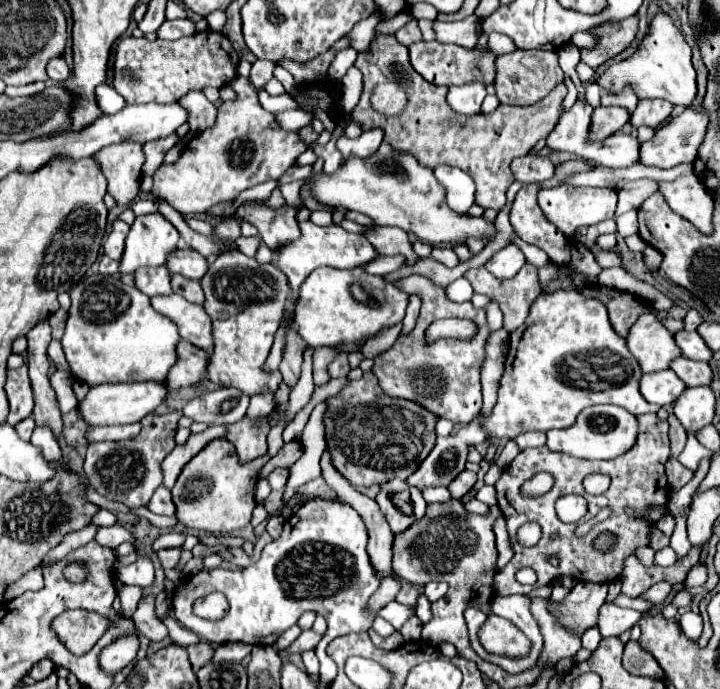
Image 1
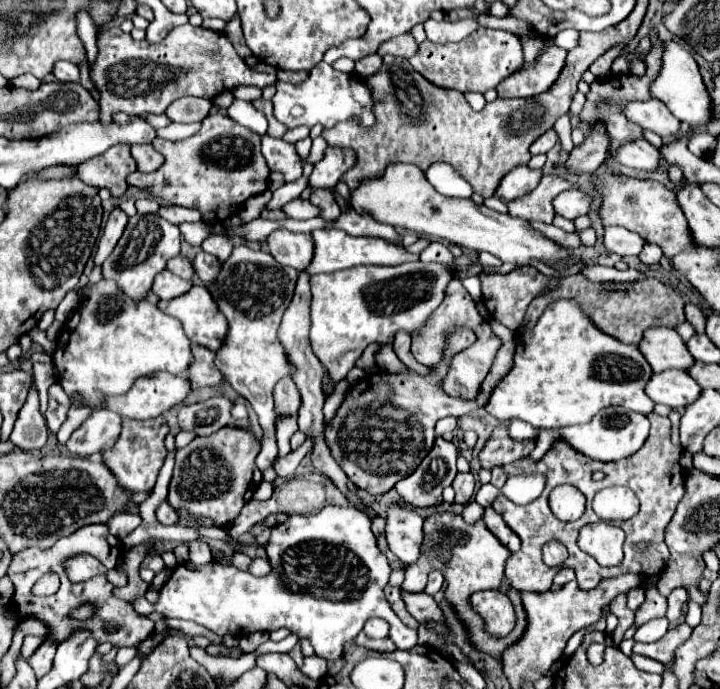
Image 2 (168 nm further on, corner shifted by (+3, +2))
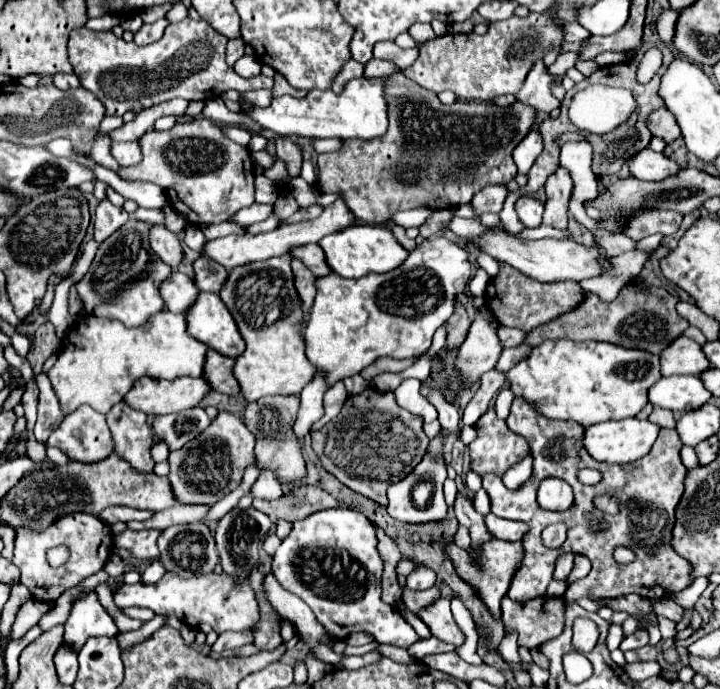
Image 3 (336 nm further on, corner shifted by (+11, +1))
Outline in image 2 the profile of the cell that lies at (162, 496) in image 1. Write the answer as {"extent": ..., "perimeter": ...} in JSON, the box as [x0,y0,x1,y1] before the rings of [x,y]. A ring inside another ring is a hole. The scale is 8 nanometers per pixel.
{"extent":[157,502,177,524],"perimeter":[[[163,502],[161,506],[159,506],[159,510],[157,510],[157,520],[159,520],[159,524],[175,524],[177,522],[177,514],[175,514],[175,510],[167,504],[167,502]]]}

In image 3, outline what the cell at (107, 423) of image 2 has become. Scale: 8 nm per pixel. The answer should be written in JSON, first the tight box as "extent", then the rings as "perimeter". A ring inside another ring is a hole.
{"extent":[47,405,113,463],"perimeter":[[[81,405],[69,413],[61,425],[47,439],[49,445],[59,447],[69,459],[93,463],[113,453],[111,433],[105,423],[105,415],[97,413],[89,405]]]}

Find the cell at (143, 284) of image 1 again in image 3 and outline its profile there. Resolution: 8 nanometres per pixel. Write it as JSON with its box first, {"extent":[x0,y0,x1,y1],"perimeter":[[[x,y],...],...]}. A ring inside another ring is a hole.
{"extent":[159,271,199,313],"perimeter":[[[175,271],[169,279],[165,279],[159,285],[159,293],[165,303],[165,309],[169,309],[173,313],[185,313],[187,307],[195,301],[199,289],[195,287],[193,279]]]}

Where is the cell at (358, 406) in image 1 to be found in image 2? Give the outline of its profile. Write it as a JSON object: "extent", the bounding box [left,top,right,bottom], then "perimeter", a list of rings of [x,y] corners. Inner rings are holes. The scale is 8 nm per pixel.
{"extent":[325,328,515,494],"perimeter":[[[457,328],[450,332],[447,347],[443,353],[443,362],[435,366],[437,372],[433,376],[423,378],[413,370],[407,370],[405,374],[399,374],[399,376],[377,372],[361,378],[357,386],[351,388],[349,396],[345,398],[345,402],[341,404],[341,408],[337,410],[335,418],[331,420],[325,432],[325,442],[333,458],[341,466],[341,470],[357,488],[367,490],[369,494],[389,492],[395,486],[395,482],[413,474],[421,464],[421,460],[431,452],[433,440],[435,440],[435,422],[439,418],[463,416],[487,404],[491,390],[505,376],[505,372],[513,368],[515,342],[503,342],[487,378],[481,384],[479,394],[473,400],[447,396],[447,392],[443,392],[441,388],[441,380],[449,370],[453,354],[459,350],[465,350],[473,342],[475,342],[473,330]]]}

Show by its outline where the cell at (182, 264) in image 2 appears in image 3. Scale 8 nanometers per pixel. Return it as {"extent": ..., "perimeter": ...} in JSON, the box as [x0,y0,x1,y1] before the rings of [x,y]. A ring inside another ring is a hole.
{"extent":[149,225,183,269],"perimeter":[[[153,225],[149,243],[151,243],[151,249],[161,257],[161,261],[165,261],[171,269],[179,267],[183,259],[183,247],[169,229],[165,229],[163,225]]]}

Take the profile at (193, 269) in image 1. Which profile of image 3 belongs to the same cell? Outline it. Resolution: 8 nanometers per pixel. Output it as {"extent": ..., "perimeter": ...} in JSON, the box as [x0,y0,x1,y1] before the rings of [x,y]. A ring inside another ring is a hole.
{"extent":[193,255,227,293],"perimeter":[[[201,255],[193,263],[193,271],[195,271],[195,285],[201,291],[211,291],[211,293],[217,293],[217,289],[221,289],[227,277],[227,269],[223,265],[217,265],[217,261],[205,255]]]}

